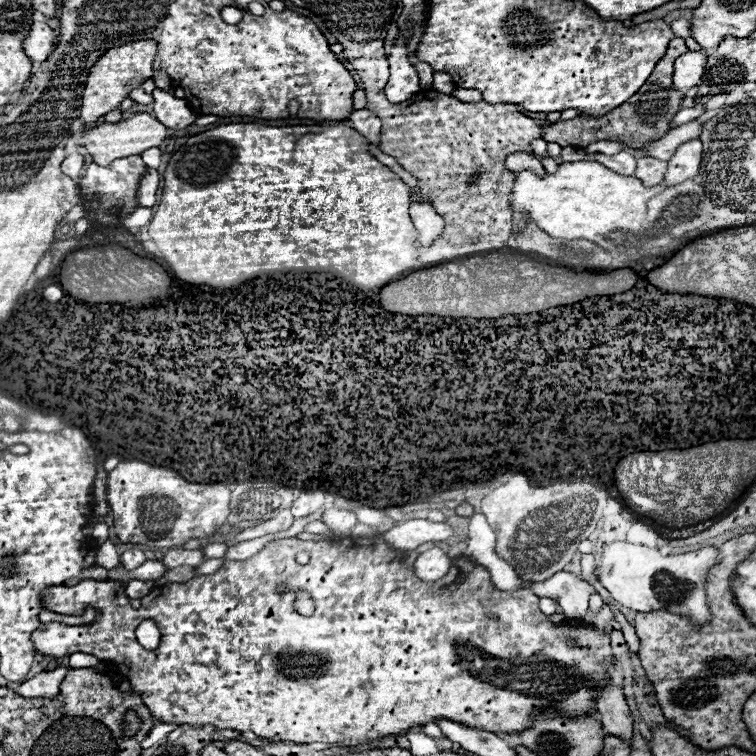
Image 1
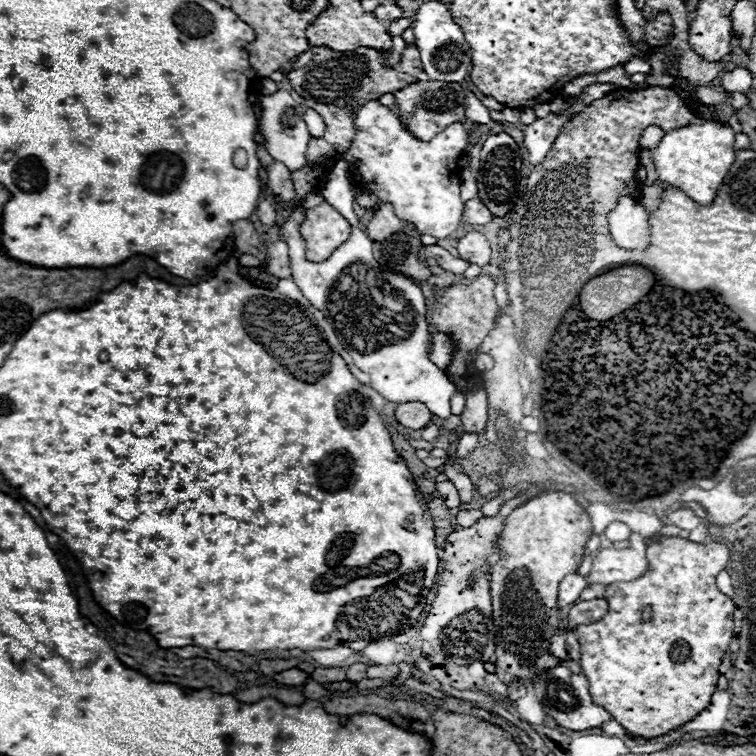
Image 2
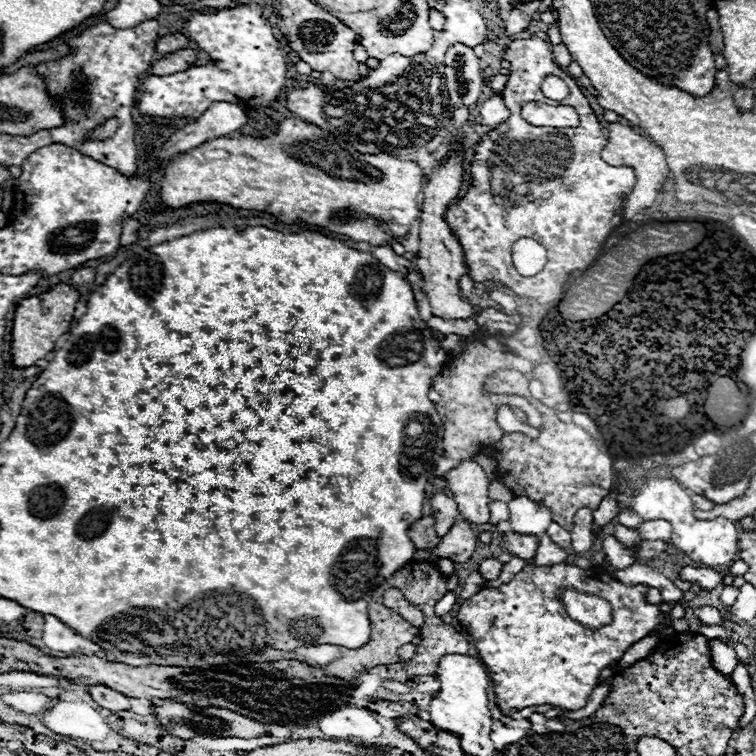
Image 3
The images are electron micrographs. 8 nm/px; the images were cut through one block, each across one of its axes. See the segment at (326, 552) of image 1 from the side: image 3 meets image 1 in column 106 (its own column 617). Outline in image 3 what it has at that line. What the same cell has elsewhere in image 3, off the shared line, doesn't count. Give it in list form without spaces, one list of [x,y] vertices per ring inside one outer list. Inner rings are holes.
[[[528,564],[520,574],[516,574],[508,584],[502,584],[500,588],[482,588],[472,598],[462,602],[458,610],[458,622],[470,632],[474,640],[474,648],[478,652],[480,662],[486,666],[486,672],[490,680],[494,682],[494,694],[500,710],[504,714],[510,714],[514,710],[522,710],[526,706],[540,706],[550,704],[554,708],[562,710],[578,710],[584,708],[590,692],[598,686],[600,672],[614,662],[622,658],[622,654],[640,638],[648,636],[660,623],[672,627],[677,632],[689,630],[688,621],[685,618],[673,621],[670,616],[664,615],[658,605],[646,604],[644,594],[648,586],[624,586],[616,578],[612,578],[602,568],[588,568],[582,570],[578,566],[532,566]],[[562,588],[574,588],[582,590],[584,594],[594,594],[598,598],[606,598],[614,610],[614,618],[610,624],[602,628],[590,628],[576,620],[572,620],[558,598],[558,590]],[[602,588],[610,588],[604,596]]]

